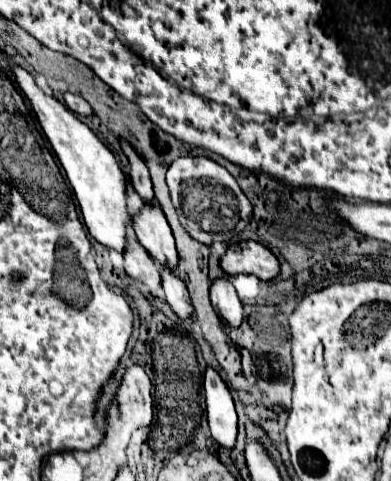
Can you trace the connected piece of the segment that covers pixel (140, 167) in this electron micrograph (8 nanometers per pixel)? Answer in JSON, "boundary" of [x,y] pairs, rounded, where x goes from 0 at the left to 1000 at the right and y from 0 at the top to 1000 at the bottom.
{"boundary":[[[307,291],[307,299],[312,299],[317,320],[332,333],[332,378],[343,387],[343,395],[358,403],[363,420],[373,420],[373,424],[394,420],[394,395],[389,395],[384,362],[379,362],[379,349],[373,349],[368,333],[343,316],[343,308],[322,291]]]}

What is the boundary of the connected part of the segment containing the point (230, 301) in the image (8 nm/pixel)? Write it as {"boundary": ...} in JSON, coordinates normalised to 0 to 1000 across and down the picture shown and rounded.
{"boundary":[[[552,582],[537,599],[537,624],[542,624],[552,653],[563,657],[563,665],[578,678],[609,682],[619,674],[619,628],[614,628],[593,586]]]}

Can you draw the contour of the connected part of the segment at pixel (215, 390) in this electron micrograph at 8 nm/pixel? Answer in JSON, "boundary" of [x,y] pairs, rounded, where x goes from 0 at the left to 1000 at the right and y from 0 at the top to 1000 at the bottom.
{"boundary":[[[527,765],[522,811],[527,811],[527,865],[532,865],[537,906],[563,931],[588,940],[604,927],[604,902],[609,902],[604,873],[609,869],[604,869],[588,811],[547,765]]]}

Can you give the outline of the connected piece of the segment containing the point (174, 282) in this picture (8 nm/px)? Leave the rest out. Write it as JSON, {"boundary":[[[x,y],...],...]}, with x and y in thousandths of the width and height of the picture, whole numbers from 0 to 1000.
{"boundary":[[[419,557],[414,599],[419,599],[419,611],[425,611],[425,632],[435,632],[435,640],[445,644],[445,653],[460,665],[491,665],[486,615],[481,615],[481,603],[476,603],[471,586],[450,574],[450,565]]]}

